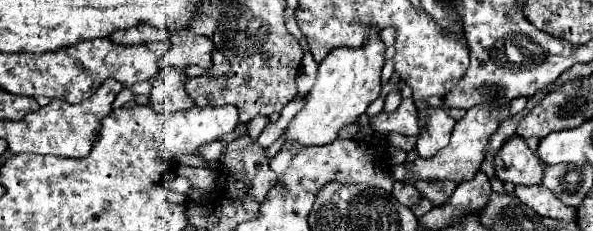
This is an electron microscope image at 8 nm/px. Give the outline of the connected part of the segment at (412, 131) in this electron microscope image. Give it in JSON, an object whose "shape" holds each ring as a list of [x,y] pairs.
{"shape":[[[411,99],[401,101],[395,115],[381,113],[381,117],[375,117],[375,121],[371,121],[371,129],[373,129],[373,125],[375,125],[377,131],[399,133],[399,135],[407,135],[407,137],[417,137],[419,131],[421,131],[417,107]]]}

